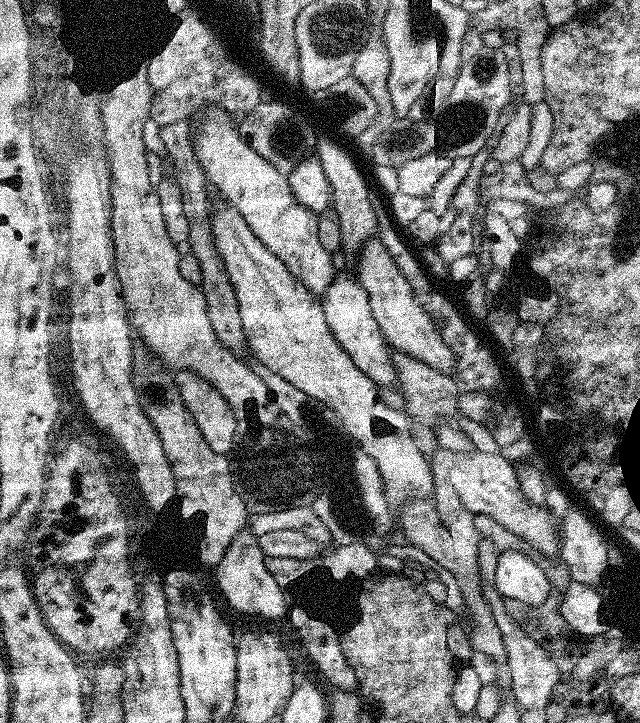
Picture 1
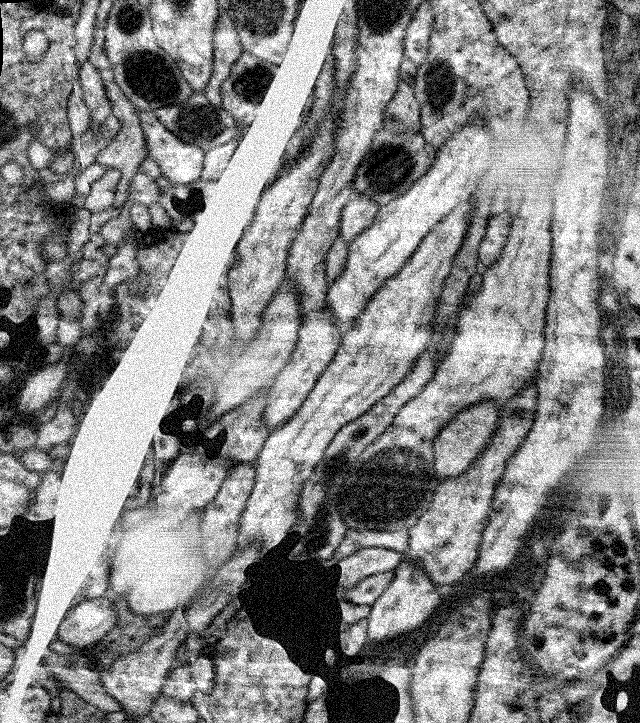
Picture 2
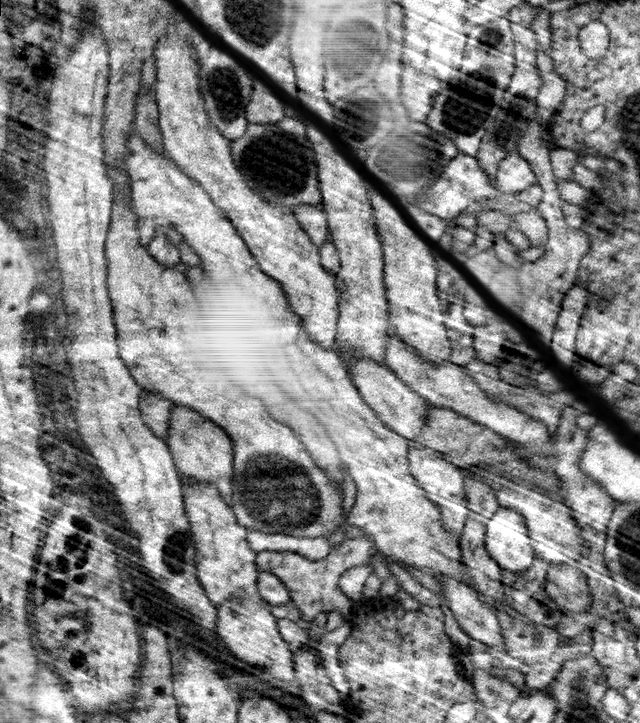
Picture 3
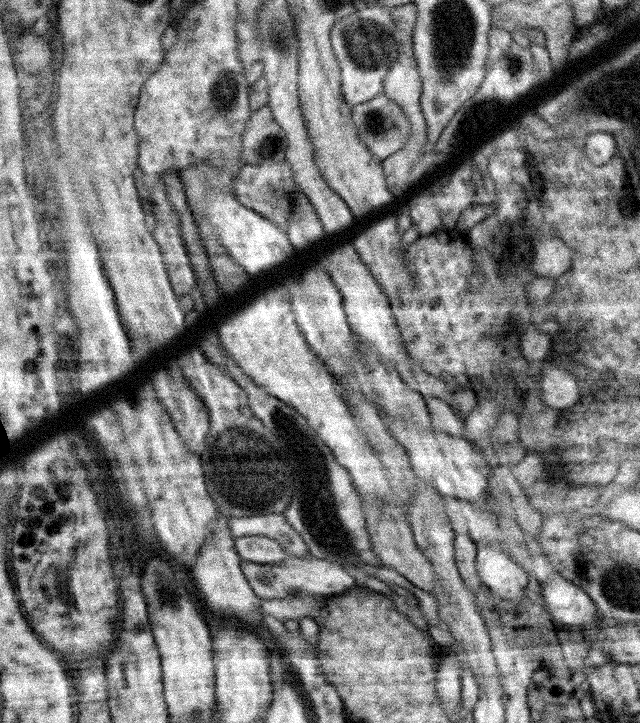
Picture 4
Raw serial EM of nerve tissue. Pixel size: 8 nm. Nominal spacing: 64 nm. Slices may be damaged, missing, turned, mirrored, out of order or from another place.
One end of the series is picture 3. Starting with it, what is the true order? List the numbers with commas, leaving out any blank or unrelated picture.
3, 2, 1, 4

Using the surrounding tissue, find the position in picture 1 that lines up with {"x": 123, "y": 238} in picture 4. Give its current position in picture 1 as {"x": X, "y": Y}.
{"x": 128, "y": 194}

